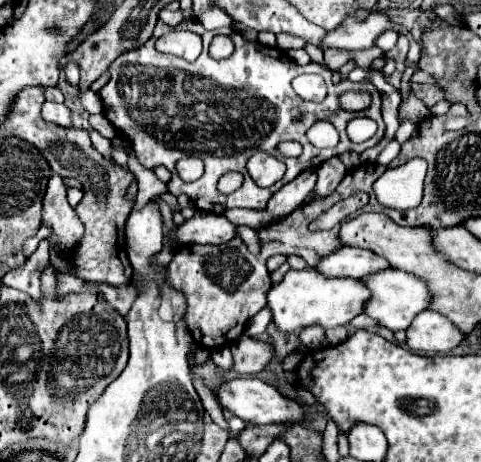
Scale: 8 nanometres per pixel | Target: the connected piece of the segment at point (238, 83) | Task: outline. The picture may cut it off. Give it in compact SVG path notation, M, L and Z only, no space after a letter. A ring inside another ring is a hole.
M157 20L155 32L149 42L137 50L123 54L123 62L113 62L107 70L111 78L99 90L103 108L111 108L111 124L117 128L119 136L123 136L131 144L137 160L145 168L155 168L157 164L163 164L173 174L171 182L167 184L167 190L171 194L187 194L193 200L195 208L215 214L221 214L229 208L263 210L267 206L267 200L281 186L295 180L303 170L317 170L327 158L339 156L345 150L355 150L361 154L383 138L385 122L381 118L381 96L373 84L353 84L347 78L339 84L333 84L333 72L325 66L315 66L313 62L307 66L299 66L279 48L271 48L261 42L249 42L235 28L219 28L209 32L199 22L195 26L195 32L203 36L203 52L195 62L187 62L173 54L163 54L155 48L157 38L173 30L165 22ZM215 34L227 34L235 44L235 52L227 60L213 60L209 56L209 42ZM307 72L317 72L325 78L329 92L323 102L309 102L293 92L291 80ZM355 88L367 90L371 94L371 106L367 110L347 112L339 106L339 96L345 90ZM297 116L303 116L303 120L295 122ZM355 116L371 116L379 124L377 134L367 142L353 144L345 132L347 122ZM319 120L331 120L335 124L341 136L335 148L319 150L307 140L307 130ZM261 140L263 152L271 156L277 154L275 146L281 140L299 140L303 144L303 154L299 158L283 160L287 164L287 172L275 184L277 188L259 188L245 168L247 158L261 150ZM187 156L197 156L205 162L205 174L191 184L185 184L175 172L175 162ZM231 170L241 172L245 176L245 182L233 194L221 194L217 190L217 180L221 178L221 174Z

